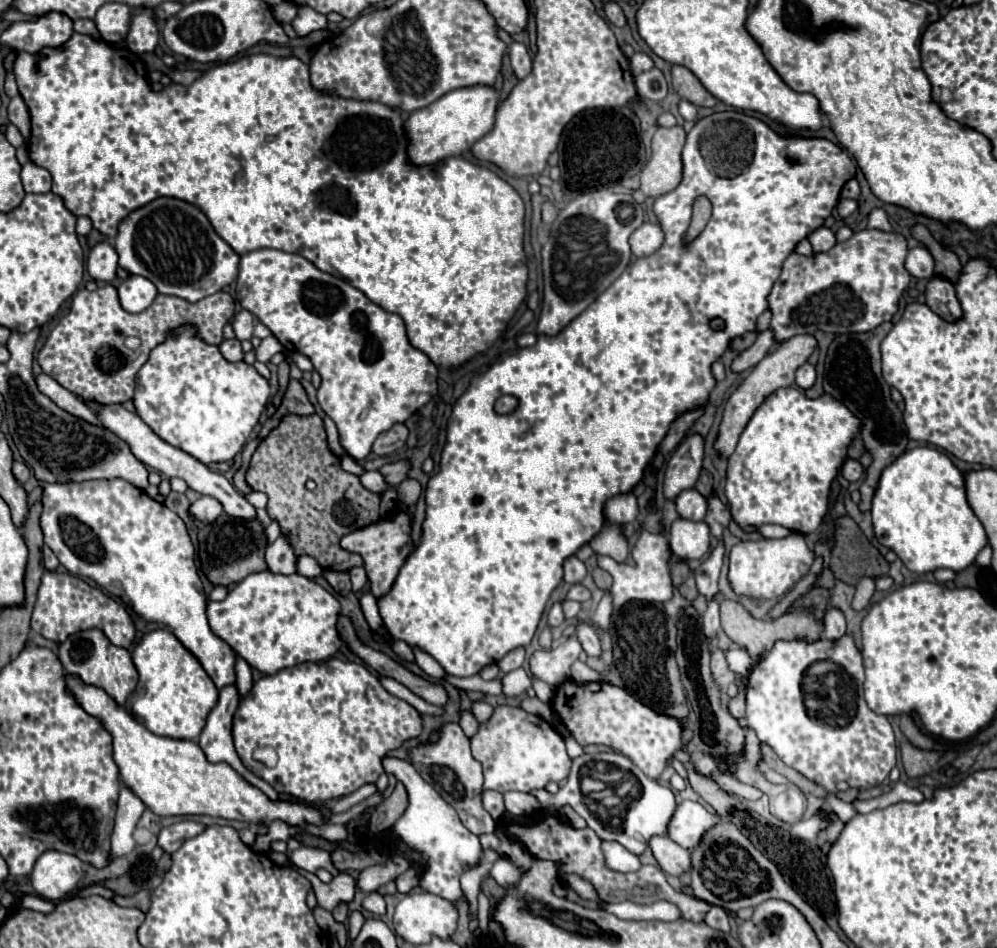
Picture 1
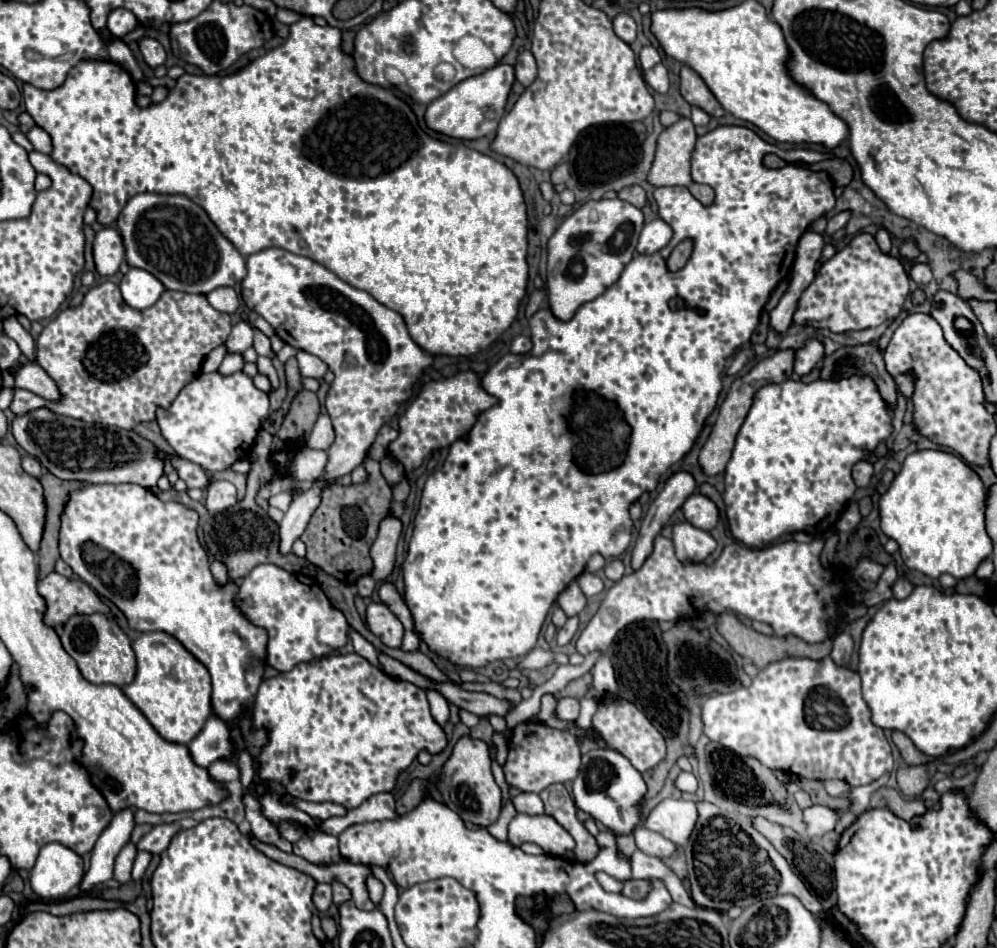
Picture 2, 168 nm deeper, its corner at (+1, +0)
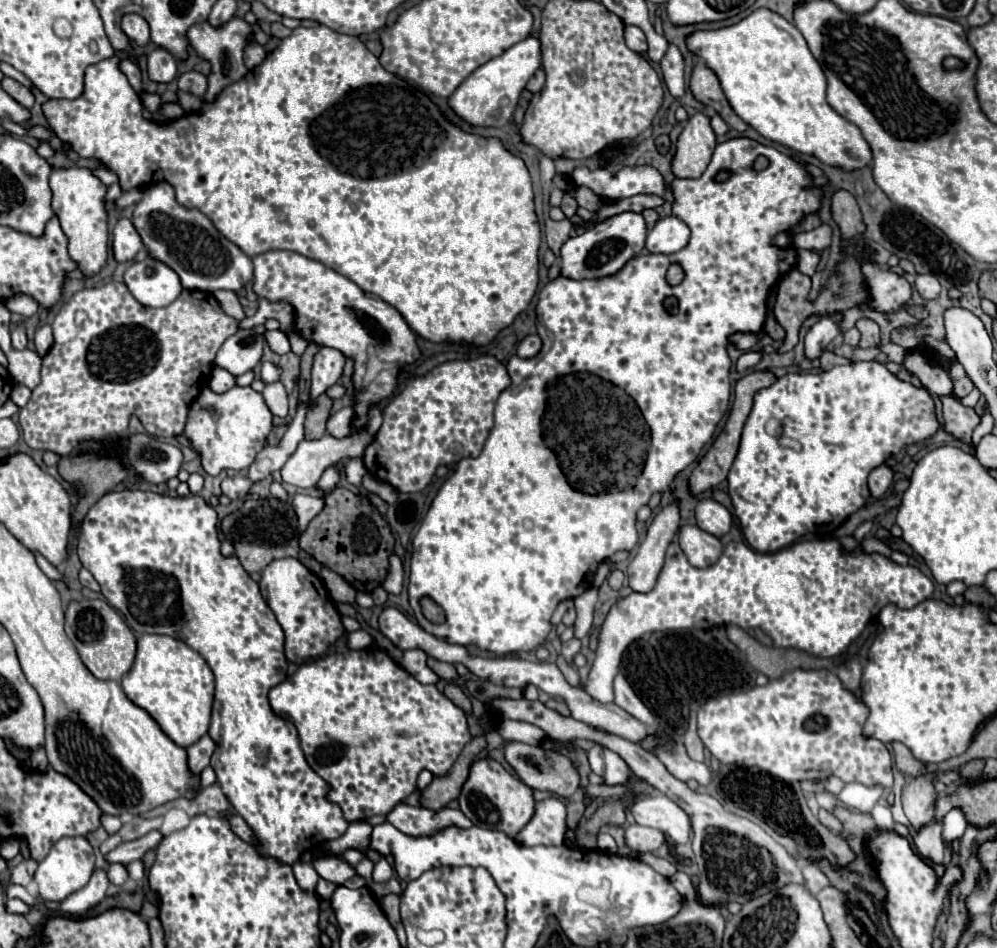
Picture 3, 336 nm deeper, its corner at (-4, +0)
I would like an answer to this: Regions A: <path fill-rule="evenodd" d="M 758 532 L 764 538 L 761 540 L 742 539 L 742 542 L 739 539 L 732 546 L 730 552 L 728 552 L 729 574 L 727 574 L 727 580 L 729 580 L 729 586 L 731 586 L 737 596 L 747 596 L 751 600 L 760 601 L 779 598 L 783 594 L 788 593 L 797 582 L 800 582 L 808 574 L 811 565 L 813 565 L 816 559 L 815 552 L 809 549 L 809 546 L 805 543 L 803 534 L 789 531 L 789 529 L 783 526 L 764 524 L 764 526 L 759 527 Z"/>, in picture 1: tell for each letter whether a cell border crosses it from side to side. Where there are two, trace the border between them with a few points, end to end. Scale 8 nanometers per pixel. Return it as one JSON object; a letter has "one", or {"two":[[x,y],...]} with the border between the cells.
{"A":{"two":[[792,532],[784,537],[764,538]]}}

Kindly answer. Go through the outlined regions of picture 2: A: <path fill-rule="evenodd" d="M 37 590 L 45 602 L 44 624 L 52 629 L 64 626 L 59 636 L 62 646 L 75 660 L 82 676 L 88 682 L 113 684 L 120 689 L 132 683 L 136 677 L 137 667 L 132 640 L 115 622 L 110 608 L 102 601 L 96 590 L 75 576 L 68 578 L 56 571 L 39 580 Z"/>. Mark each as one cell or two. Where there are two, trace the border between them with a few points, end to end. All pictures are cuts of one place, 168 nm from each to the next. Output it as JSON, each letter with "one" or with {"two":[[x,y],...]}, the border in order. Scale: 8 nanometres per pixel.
{"A":{"two":[[114,619],[107,617],[103,613],[96,612],[72,615],[62,624]]}}

